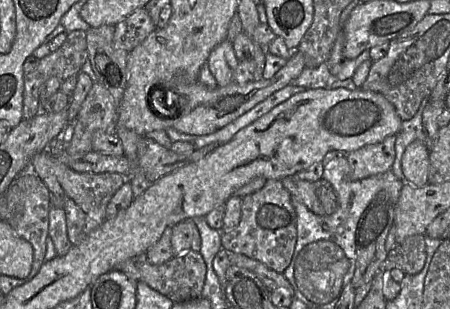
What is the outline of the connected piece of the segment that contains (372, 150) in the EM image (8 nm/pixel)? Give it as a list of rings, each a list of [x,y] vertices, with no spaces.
[[[396,135],[380,143],[370,144],[347,154],[349,180],[362,180],[391,170],[395,160]]]

